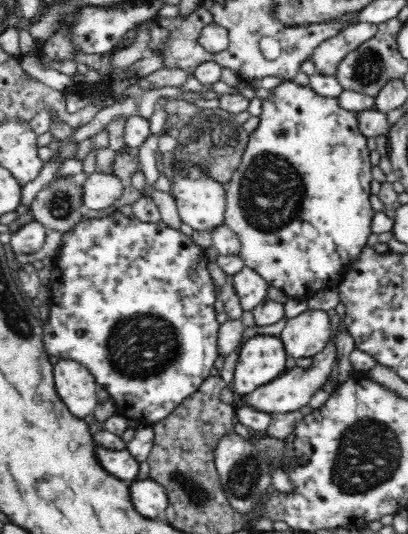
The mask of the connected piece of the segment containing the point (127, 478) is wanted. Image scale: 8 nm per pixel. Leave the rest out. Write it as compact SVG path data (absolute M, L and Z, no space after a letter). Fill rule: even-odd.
M96 444L98 460L106 472L127 483L138 479L140 461L132 456L127 448L122 450L108 450Z

